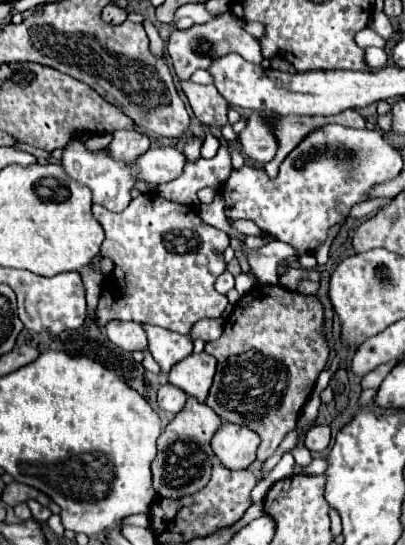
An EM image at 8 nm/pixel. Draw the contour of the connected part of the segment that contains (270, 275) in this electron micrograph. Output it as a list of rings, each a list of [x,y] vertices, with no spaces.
[[[270,241],[256,251],[244,247],[244,251],[248,255],[250,269],[262,285],[278,285],[278,265],[294,255],[294,249],[282,241]]]

